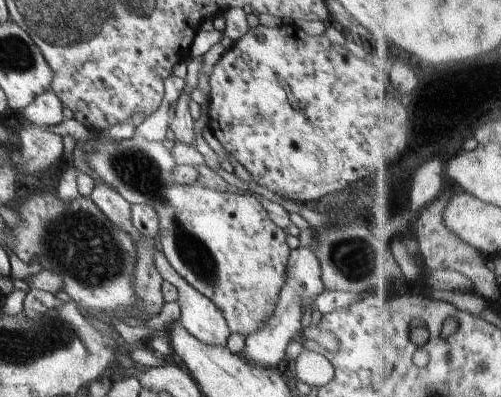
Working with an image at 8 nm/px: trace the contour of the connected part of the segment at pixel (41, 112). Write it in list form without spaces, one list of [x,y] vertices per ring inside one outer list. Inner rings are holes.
[[[48,91],[31,100],[22,111],[21,118],[29,128],[58,125],[65,119],[62,109],[64,105],[60,99],[53,91]]]

